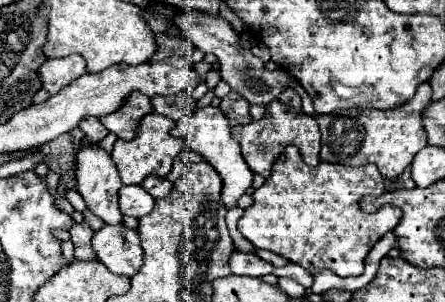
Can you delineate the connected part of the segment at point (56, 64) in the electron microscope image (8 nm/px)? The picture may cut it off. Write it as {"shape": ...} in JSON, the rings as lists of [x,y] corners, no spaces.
{"shape":[[[69,55],[63,59],[47,59],[37,75],[41,79],[43,89],[53,95],[85,73],[85,59],[81,55]]]}

